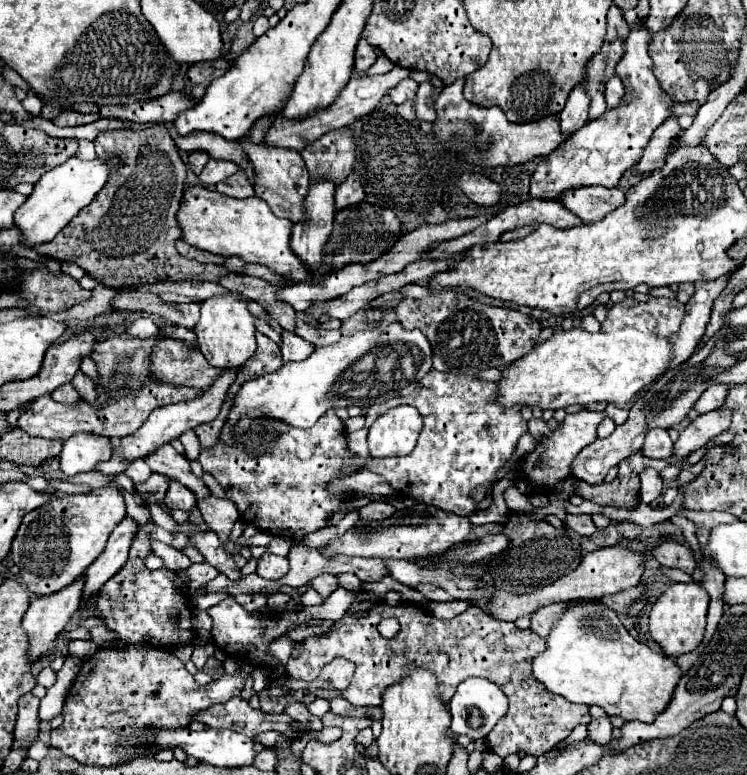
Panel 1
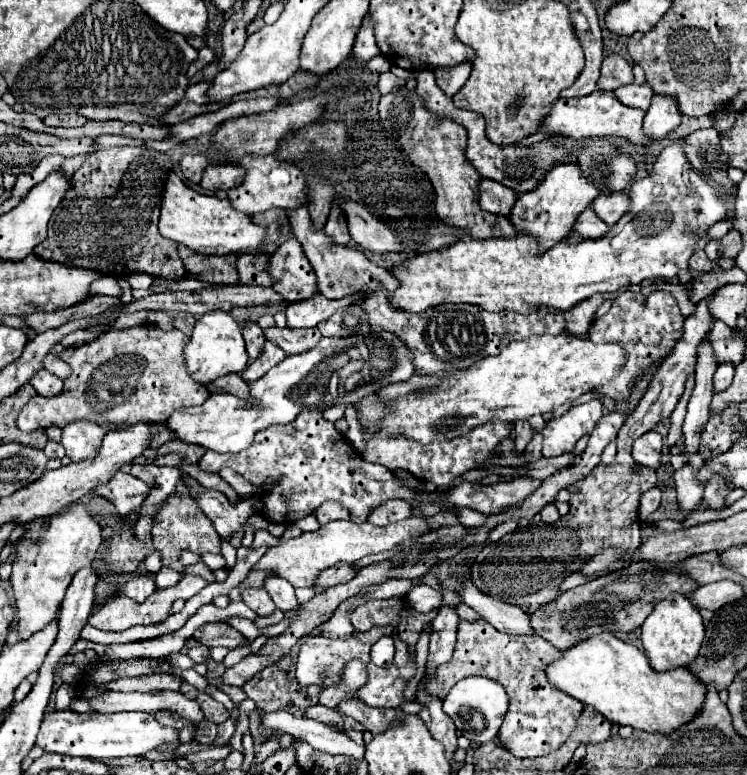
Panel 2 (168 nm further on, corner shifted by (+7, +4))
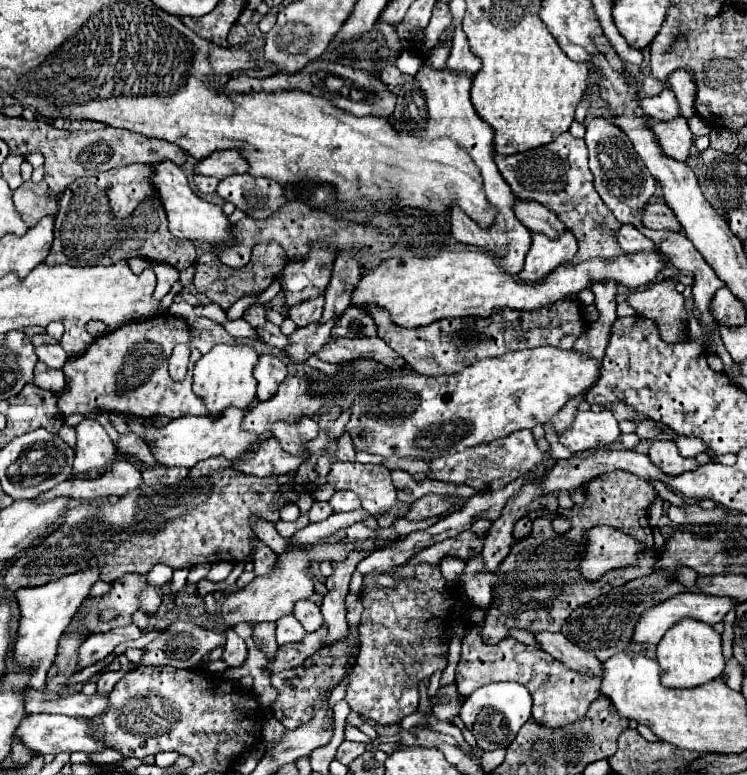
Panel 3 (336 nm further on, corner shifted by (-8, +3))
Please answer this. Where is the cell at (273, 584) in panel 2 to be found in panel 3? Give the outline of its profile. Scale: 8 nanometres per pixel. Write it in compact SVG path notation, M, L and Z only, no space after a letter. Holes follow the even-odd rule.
M299 600L295 602L295 612L293 616L303 624L303 628L307 632L315 632L321 624L323 624L323 616L321 616L321 610L315 602L311 600Z

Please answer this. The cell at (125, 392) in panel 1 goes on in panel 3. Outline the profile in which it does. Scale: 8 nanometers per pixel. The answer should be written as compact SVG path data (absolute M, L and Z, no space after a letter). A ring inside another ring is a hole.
M155 316L143 322L129 322L107 336L99 336L87 352L73 356L63 366L67 376L67 392L59 396L57 408L63 416L69 414L87 414L87 412L117 412L125 416L139 416L139 418L153 418L165 414L167 418L175 420L185 414L205 416L207 406L205 402L193 394L191 388L191 372L195 362L201 358L201 352L195 348L191 350L189 372L183 382L171 380L167 374L167 360L177 344L189 344L189 326L185 320L167 316Z

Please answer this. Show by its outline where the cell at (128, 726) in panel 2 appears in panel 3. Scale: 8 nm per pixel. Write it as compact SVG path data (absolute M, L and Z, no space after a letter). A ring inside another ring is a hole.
M29 714L19 724L19 738L37 754L59 754L59 752L103 752L107 742L95 738L95 724L89 718L63 716L63 714Z

